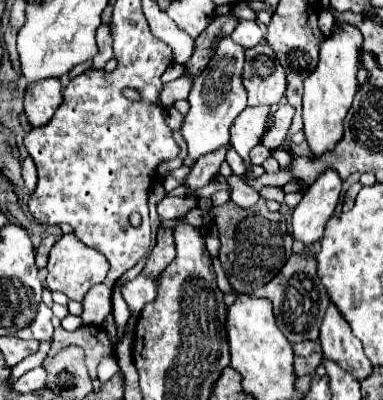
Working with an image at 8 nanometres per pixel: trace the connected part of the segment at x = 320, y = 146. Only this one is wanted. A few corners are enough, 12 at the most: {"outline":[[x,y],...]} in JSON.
{"outline":[[336,28],[304,80],[304,136],[332,152],[358,90],[360,32]]}

